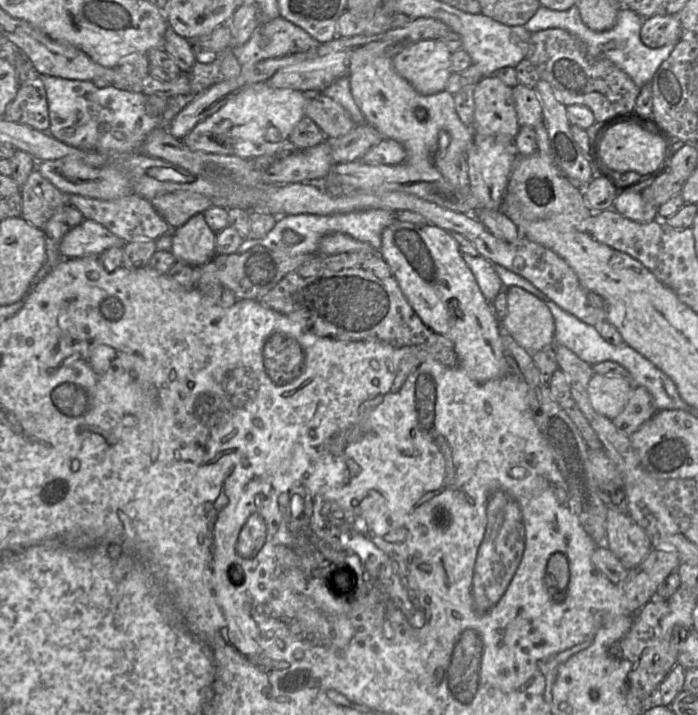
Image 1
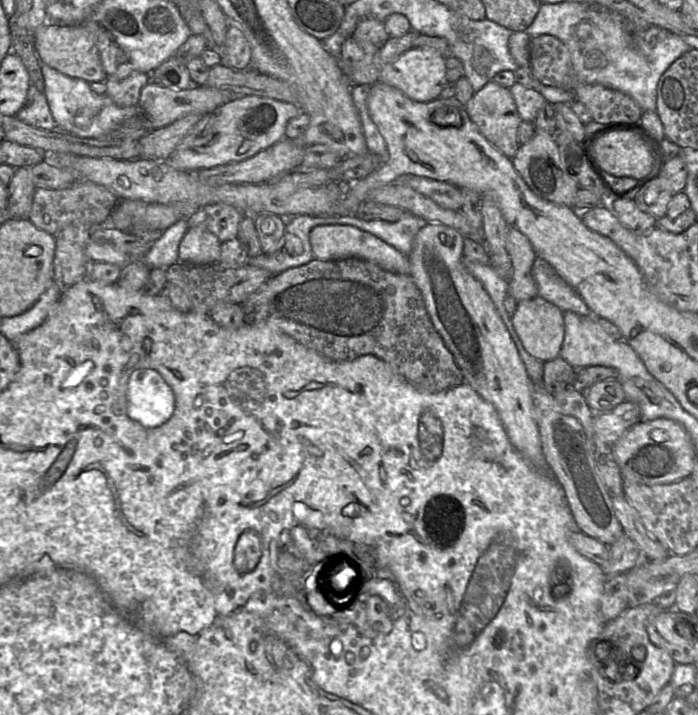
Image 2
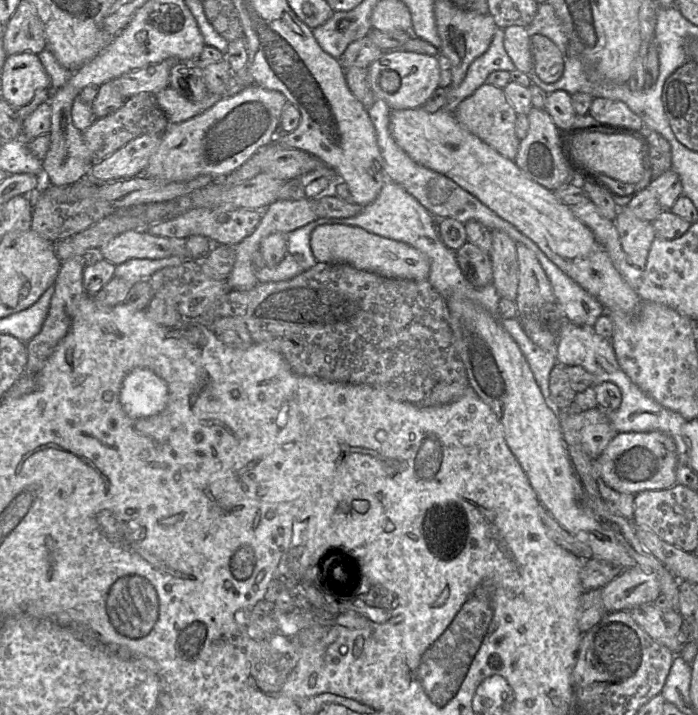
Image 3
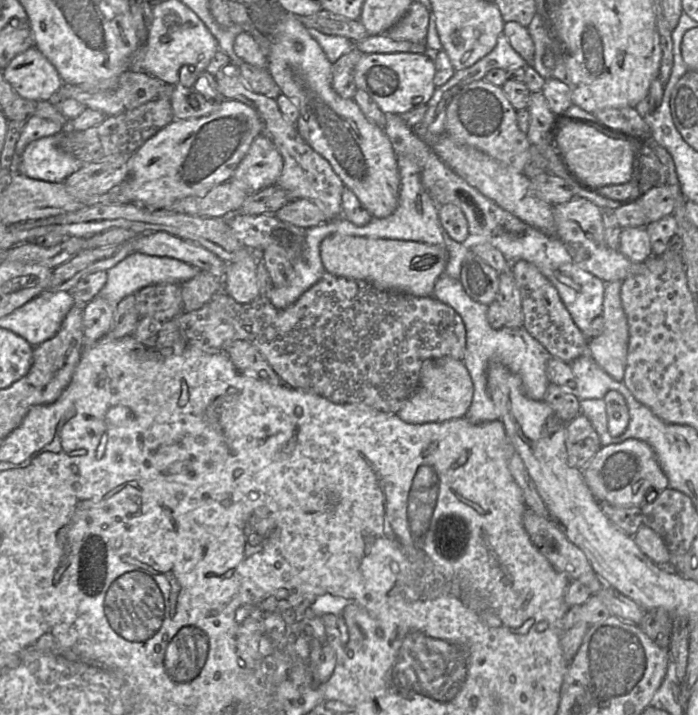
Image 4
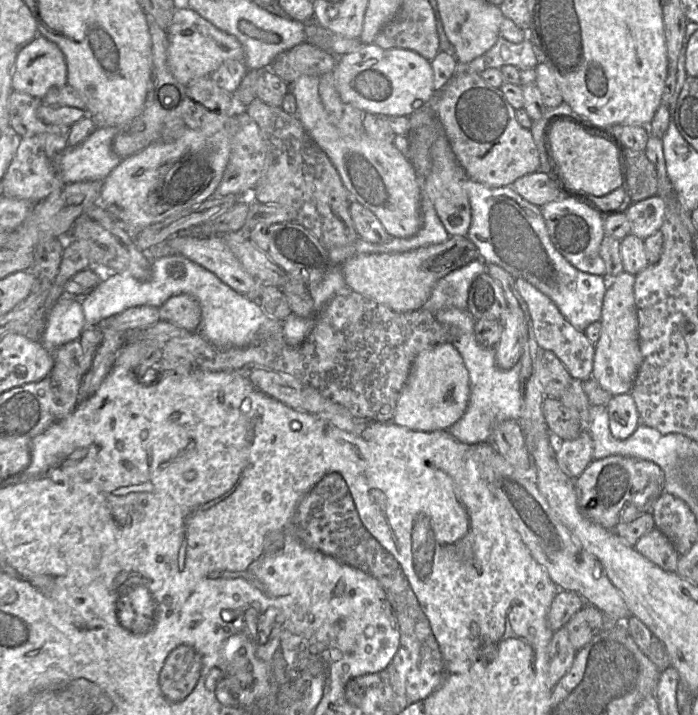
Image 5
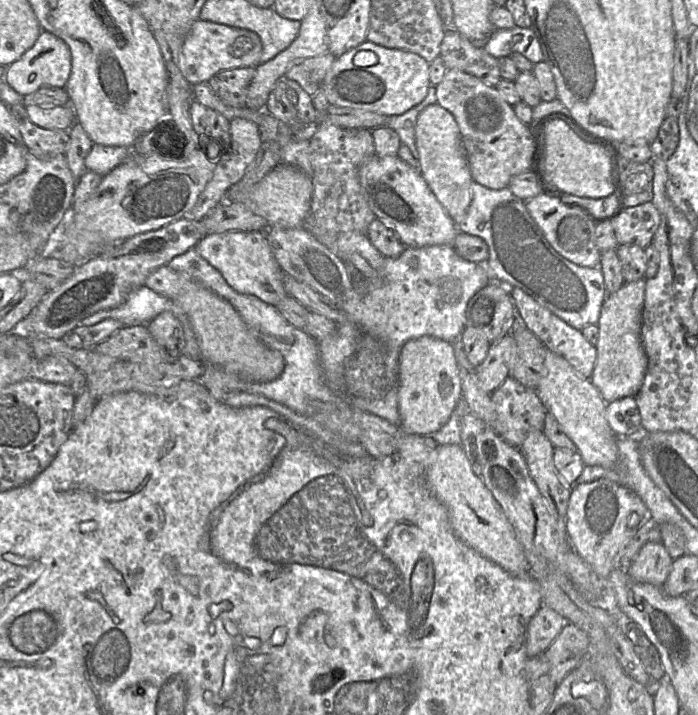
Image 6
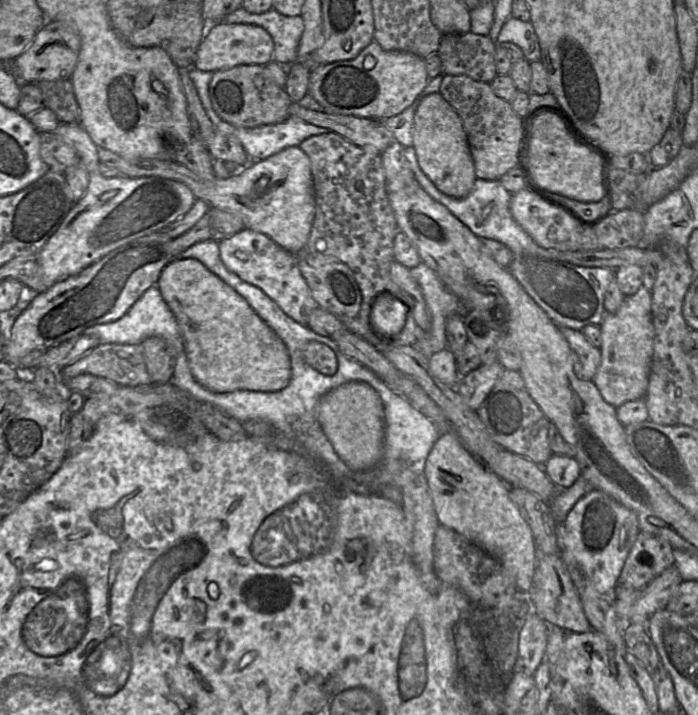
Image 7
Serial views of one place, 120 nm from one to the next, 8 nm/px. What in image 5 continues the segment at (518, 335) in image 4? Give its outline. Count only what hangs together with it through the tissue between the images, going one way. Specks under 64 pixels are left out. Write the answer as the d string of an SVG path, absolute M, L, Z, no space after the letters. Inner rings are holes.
M447 308L435 313L438 321L449 325L452 345L461 355L470 379L470 396L462 417L448 431L459 442L477 444L489 441L494 427L506 420L517 420L522 409L520 391L521 359L509 370L502 370L496 363L496 348L480 345L474 334L476 319L468 308Z

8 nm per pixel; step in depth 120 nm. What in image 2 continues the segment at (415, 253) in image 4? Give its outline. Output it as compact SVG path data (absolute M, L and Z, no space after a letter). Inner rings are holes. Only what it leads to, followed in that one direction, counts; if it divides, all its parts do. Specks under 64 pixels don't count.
M351 225L315 226L310 232L310 243L315 259L328 261L355 257L372 262L390 272L410 274L408 255L403 254L373 234Z

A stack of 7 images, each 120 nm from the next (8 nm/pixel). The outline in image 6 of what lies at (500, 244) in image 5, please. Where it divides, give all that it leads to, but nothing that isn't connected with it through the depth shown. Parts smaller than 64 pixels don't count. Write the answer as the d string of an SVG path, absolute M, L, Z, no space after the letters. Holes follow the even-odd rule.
M473 180L471 192L471 204L457 227L459 232L485 241L489 250L486 264L492 275L508 287L522 289L541 306L577 330L598 324L607 296L600 268L579 266L560 255L529 214L526 202L509 187L494 190Z

